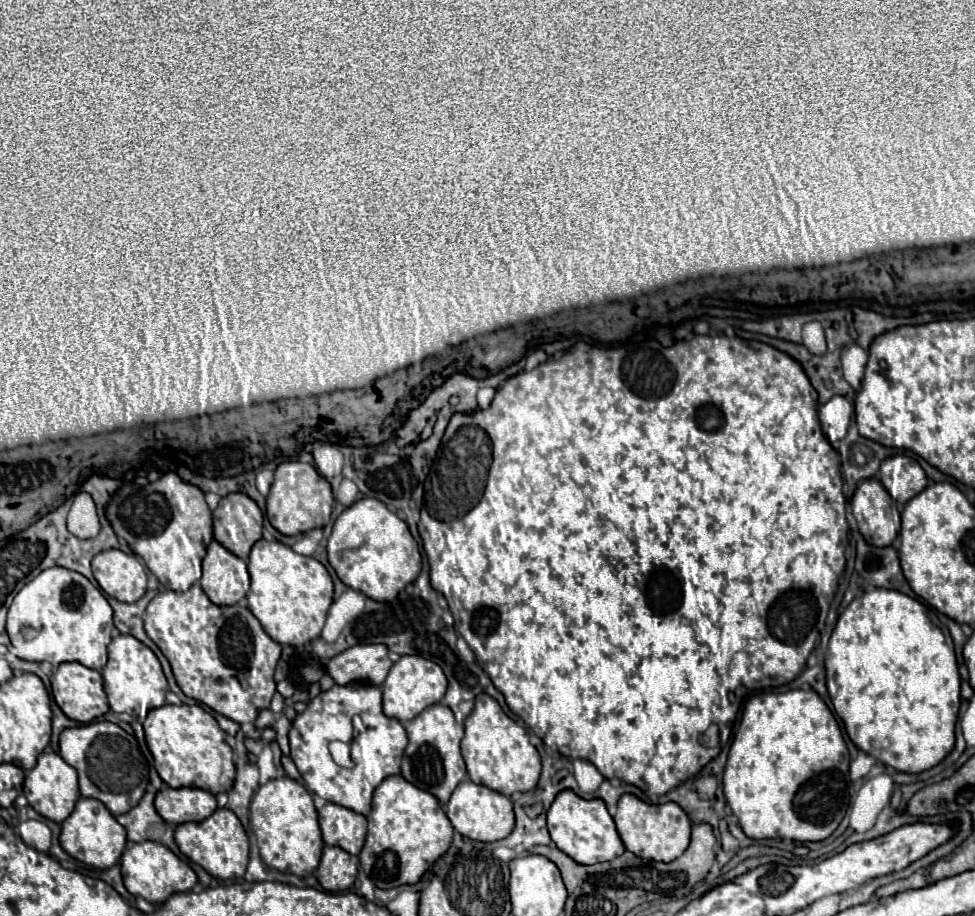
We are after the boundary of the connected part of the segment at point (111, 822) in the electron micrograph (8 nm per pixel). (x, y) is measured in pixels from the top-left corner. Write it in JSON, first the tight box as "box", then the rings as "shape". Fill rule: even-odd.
{"box":[61,797,127,869],"shape":[[[81,797],[71,817],[61,823],[61,845],[77,861],[83,861],[97,869],[109,869],[115,863],[119,863],[127,847],[127,833],[123,825],[115,821],[115,817],[107,811],[107,807],[101,801]]]}

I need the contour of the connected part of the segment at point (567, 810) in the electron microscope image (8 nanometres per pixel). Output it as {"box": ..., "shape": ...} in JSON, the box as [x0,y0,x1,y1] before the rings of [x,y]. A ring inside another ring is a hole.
{"box":[547,791,625,865],"shape":[[[561,791],[555,797],[551,809],[547,811],[547,827],[555,845],[581,865],[595,865],[595,863],[611,861],[625,851],[623,841],[615,829],[613,817],[609,815],[601,799],[585,801],[577,797],[573,791]]]}

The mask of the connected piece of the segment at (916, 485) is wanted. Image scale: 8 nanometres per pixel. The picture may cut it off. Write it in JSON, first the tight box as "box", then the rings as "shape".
{"box":[881,455,927,505],"shape":[[[895,455],[883,461],[881,483],[897,503],[905,505],[919,489],[927,487],[927,477],[913,457]]]}

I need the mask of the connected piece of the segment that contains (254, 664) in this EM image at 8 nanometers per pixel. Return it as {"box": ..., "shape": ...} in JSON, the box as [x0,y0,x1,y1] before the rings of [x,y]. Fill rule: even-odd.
{"box":[145,583,281,723],"shape":[[[195,583],[187,593],[175,593],[175,591],[161,591],[155,595],[151,605],[145,613],[145,631],[149,639],[161,649],[161,653],[171,663],[173,675],[177,679],[177,685],[181,691],[211,707],[213,711],[233,719],[235,723],[255,723],[259,713],[263,709],[269,709],[271,697],[277,691],[275,685],[275,667],[281,659],[281,645],[275,643],[261,627],[259,619],[241,605],[231,607],[217,607],[209,601],[209,597],[203,593],[201,585]]]}

